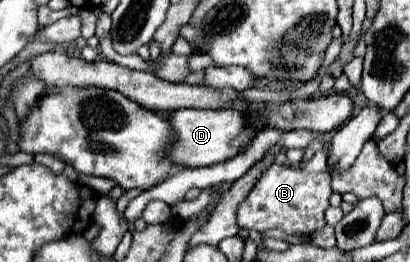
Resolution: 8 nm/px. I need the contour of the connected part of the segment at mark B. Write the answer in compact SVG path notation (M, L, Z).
M323 150L315 152L313 158L301 162L299 166L273 164L255 184L247 200L239 204L237 224L239 228L257 230L257 232L279 228L279 230L285 230L287 234L309 236L313 230L319 230L327 224L325 210L329 206L331 192L333 192L331 172L327 166L327 152Z

